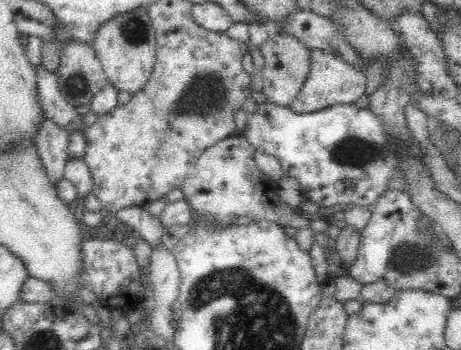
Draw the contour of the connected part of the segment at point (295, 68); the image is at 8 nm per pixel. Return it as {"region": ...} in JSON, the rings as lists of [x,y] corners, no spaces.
{"region":[[[275,35],[269,37],[261,48],[265,67],[261,71],[262,94],[270,103],[289,107],[309,75],[309,49],[293,35]]]}

